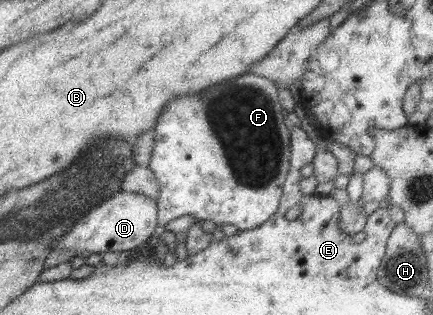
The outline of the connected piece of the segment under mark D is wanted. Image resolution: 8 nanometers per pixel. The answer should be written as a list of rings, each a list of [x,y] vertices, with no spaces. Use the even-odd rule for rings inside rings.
[[[117,191],[115,195],[95,203],[83,212],[57,241],[52,241],[50,251],[58,247],[75,250],[77,255],[105,253],[106,251],[126,251],[143,245],[156,226],[156,203],[140,193]]]

